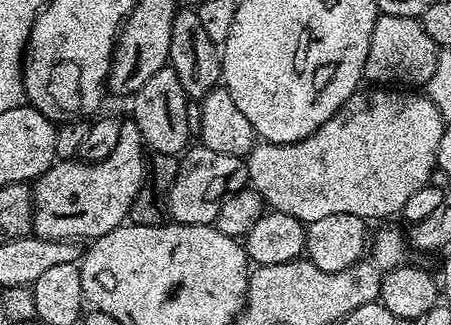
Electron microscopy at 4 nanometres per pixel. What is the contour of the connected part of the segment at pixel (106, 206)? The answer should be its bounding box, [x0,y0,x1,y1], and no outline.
[33,118,147,241]

